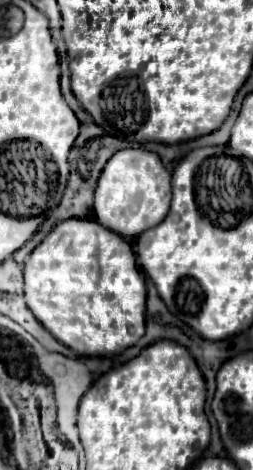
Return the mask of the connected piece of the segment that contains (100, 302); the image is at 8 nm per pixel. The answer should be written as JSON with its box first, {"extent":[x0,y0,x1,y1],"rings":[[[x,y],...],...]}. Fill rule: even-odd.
{"extent":[24,219,146,357],"rings":[[[66,219],[62,223],[58,223],[48,235],[46,239],[30,253],[26,265],[24,265],[24,303],[30,307],[30,311],[34,313],[34,317],[66,347],[70,347],[72,351],[76,351],[78,355],[84,357],[92,357],[92,355],[108,355],[108,353],[122,353],[124,349],[136,345],[136,341],[144,335],[144,313],[146,313],[146,285],[144,285],[144,277],[140,277],[138,269],[136,269],[136,257],[134,251],[130,247],[130,243],[120,237],[118,233],[102,227],[98,221],[90,221],[90,219]]]}

